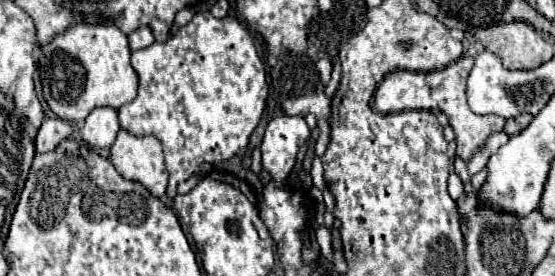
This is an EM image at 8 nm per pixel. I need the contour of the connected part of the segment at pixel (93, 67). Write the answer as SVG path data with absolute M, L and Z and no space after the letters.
M79 23L77 27L71 27L65 33L57 35L49 45L41 47L39 73L41 73L43 93L51 111L65 121L83 121L95 107L103 107L103 105L111 105L113 109L119 109L121 105L137 97L139 77L131 67L129 39L115 23L103 23L103 25Z

